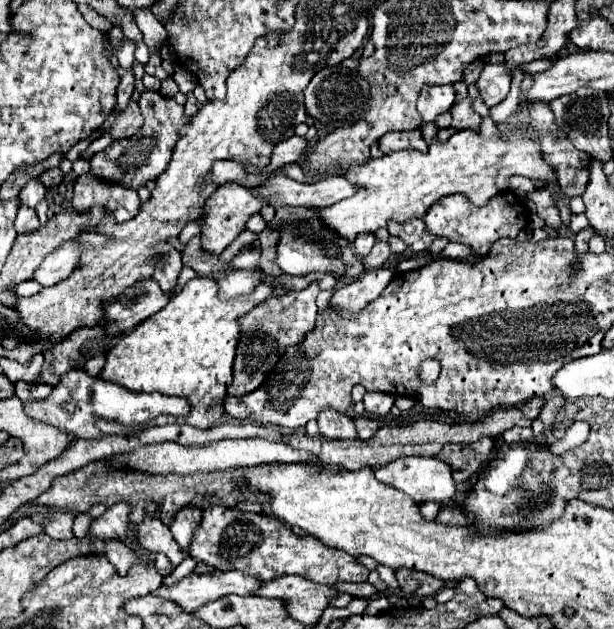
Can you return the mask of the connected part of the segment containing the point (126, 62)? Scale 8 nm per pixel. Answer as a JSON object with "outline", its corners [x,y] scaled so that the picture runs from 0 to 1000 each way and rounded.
{"outline":[[[202,64],[199,76],[192,79],[192,99],[202,111],[212,111],[218,102],[218,70],[212,64]]]}

